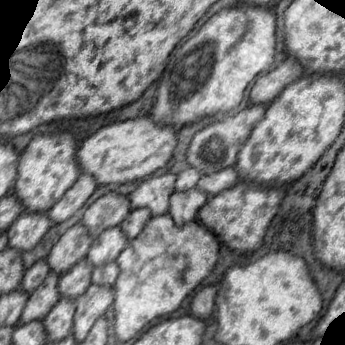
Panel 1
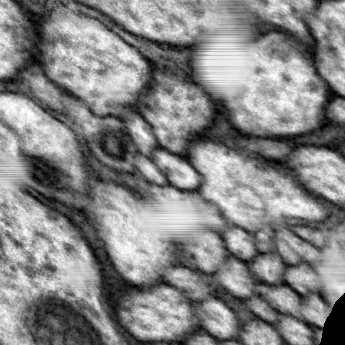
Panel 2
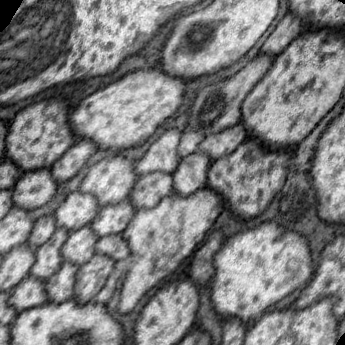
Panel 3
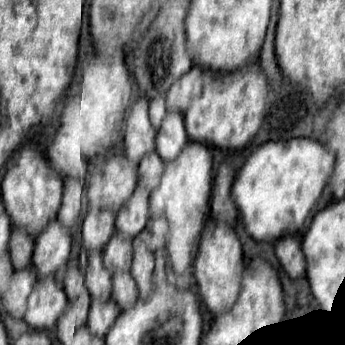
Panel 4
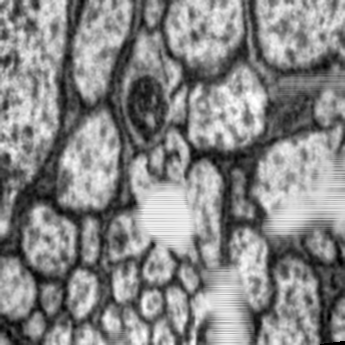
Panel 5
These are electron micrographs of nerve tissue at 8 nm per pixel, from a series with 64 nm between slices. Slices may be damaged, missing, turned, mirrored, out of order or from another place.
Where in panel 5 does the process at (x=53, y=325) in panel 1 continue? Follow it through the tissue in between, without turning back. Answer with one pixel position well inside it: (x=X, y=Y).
(x=165, y=342)

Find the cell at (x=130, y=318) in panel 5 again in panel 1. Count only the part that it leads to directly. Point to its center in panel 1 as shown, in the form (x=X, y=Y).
(x=41, y=302)

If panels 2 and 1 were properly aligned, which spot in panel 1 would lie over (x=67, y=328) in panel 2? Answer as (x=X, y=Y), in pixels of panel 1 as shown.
(x=41, y=70)

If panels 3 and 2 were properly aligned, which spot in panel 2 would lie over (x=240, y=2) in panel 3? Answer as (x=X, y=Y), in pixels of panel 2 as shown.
(x=0, y=135)

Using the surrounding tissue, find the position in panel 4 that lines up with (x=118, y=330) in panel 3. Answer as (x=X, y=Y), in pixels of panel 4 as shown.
(x=190, y=307)

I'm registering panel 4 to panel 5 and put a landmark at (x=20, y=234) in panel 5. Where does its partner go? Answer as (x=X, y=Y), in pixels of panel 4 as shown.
(x=5, y=172)

